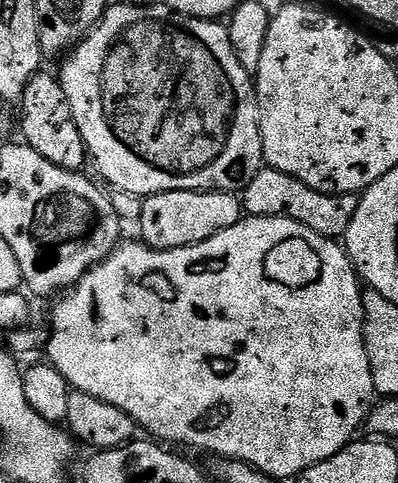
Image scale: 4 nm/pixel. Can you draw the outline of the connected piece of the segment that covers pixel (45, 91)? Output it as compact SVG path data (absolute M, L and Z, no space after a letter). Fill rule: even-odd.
M47 70L36 73L26 86L26 90L18 101L20 107L20 128L24 131L23 143L29 144L46 162L54 162L54 166L62 166L71 172L81 171L86 164L84 139L78 126L72 121L70 102L66 98L66 90L62 90L59 79Z

